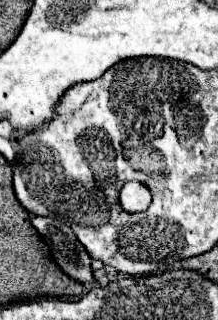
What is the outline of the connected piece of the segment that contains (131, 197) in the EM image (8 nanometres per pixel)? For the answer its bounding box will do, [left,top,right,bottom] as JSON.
[120,183,152,213]

